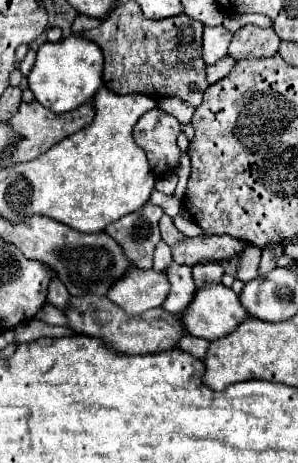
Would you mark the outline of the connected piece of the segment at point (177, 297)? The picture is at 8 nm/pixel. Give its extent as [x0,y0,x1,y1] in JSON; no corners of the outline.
[163,263,197,317]

